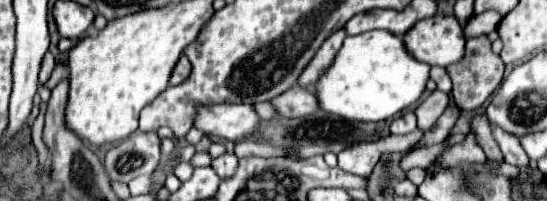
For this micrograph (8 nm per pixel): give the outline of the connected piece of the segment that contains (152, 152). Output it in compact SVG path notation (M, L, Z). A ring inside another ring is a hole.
M157 130L151 132L135 132L127 140L113 146L105 156L105 170L111 180L131 180L133 176L151 174L161 160L161 138Z

